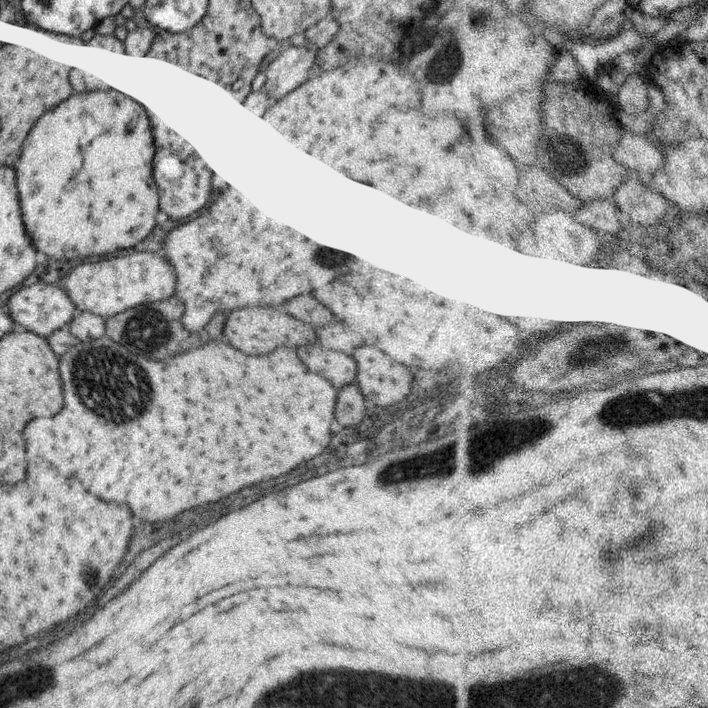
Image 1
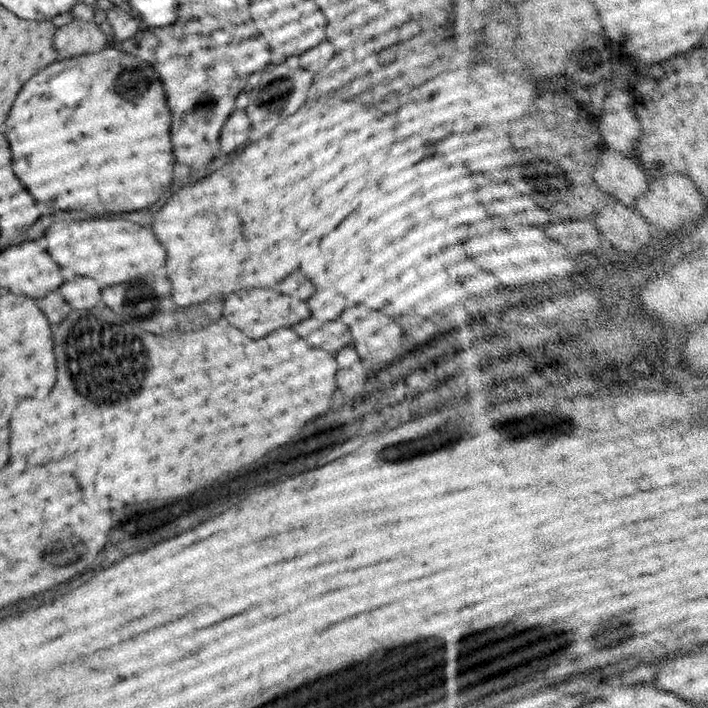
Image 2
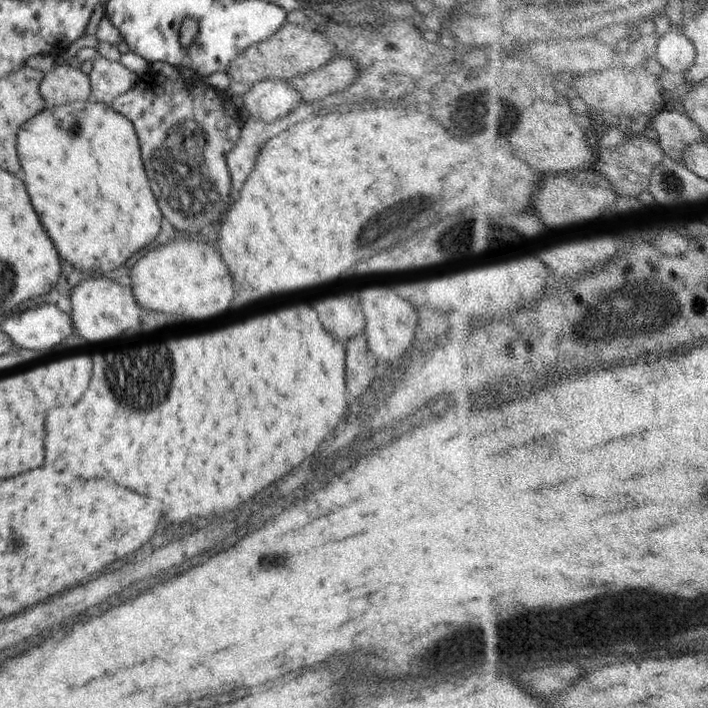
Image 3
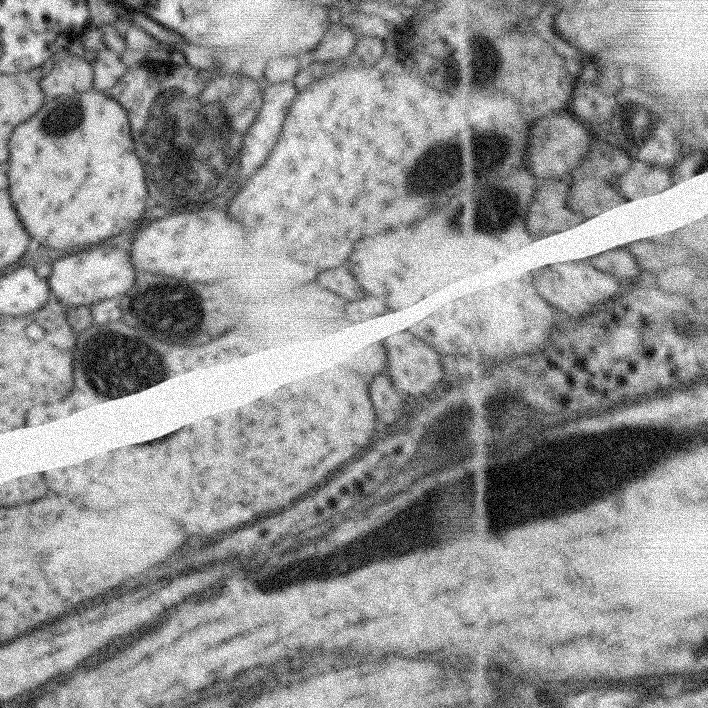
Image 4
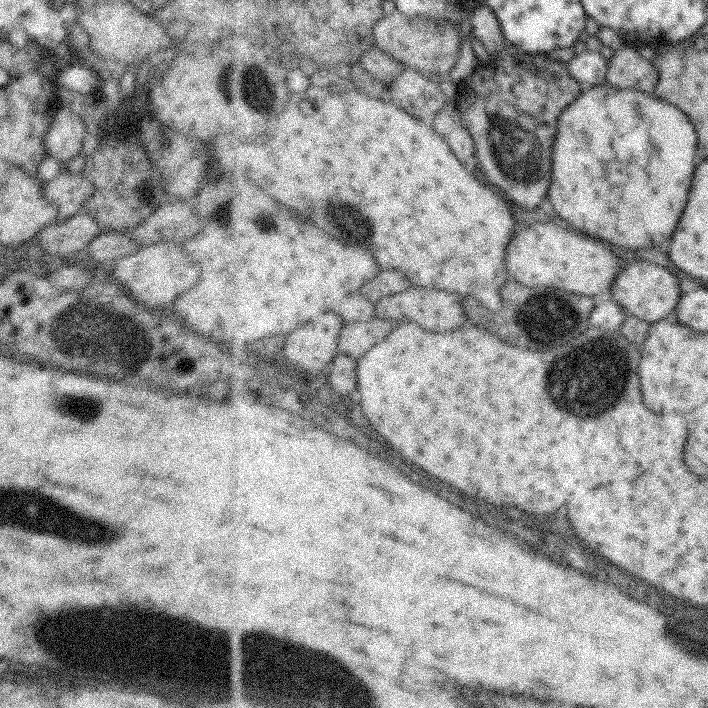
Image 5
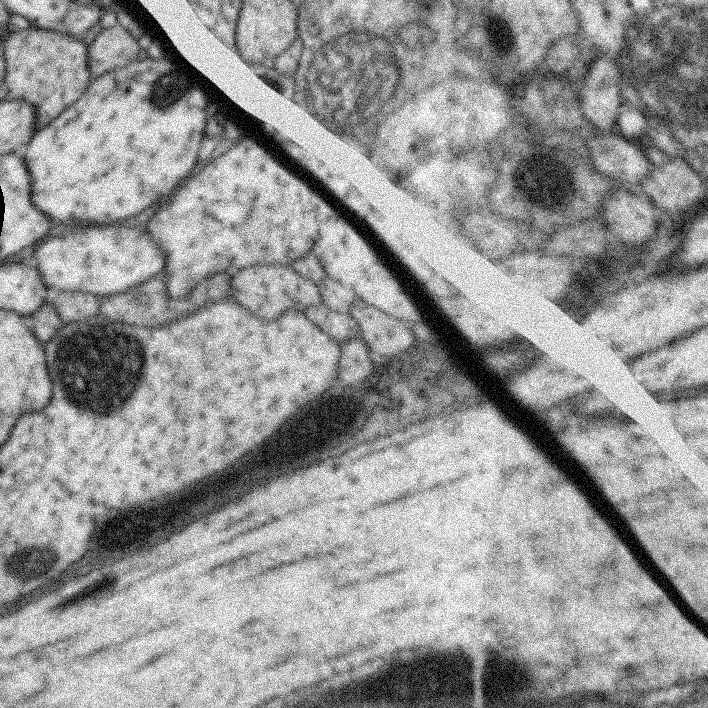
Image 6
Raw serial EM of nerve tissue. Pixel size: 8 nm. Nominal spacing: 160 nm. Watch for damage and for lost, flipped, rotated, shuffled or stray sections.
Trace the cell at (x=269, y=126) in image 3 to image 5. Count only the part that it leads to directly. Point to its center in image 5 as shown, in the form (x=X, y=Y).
(x=447, y=123)

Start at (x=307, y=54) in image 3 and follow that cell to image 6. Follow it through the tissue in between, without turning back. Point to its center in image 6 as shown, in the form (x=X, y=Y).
(x=265, y=25)

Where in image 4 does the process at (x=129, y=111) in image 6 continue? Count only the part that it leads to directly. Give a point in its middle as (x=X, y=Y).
(x=74, y=177)

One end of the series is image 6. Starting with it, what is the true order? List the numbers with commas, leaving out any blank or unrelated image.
6, 2, 1, 5, 3, 4

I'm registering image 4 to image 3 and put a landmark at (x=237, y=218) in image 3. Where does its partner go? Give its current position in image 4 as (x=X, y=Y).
(x=232, y=188)

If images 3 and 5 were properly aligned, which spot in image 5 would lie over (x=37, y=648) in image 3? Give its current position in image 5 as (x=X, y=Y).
(x=663, y=635)

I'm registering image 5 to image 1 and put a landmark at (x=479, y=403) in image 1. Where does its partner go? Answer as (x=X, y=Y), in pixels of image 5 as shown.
(x=223, y=371)

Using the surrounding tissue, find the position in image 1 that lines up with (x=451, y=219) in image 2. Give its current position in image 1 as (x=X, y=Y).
(x=493, y=213)

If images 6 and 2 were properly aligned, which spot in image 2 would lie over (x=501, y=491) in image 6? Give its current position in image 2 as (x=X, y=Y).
(x=480, y=507)

